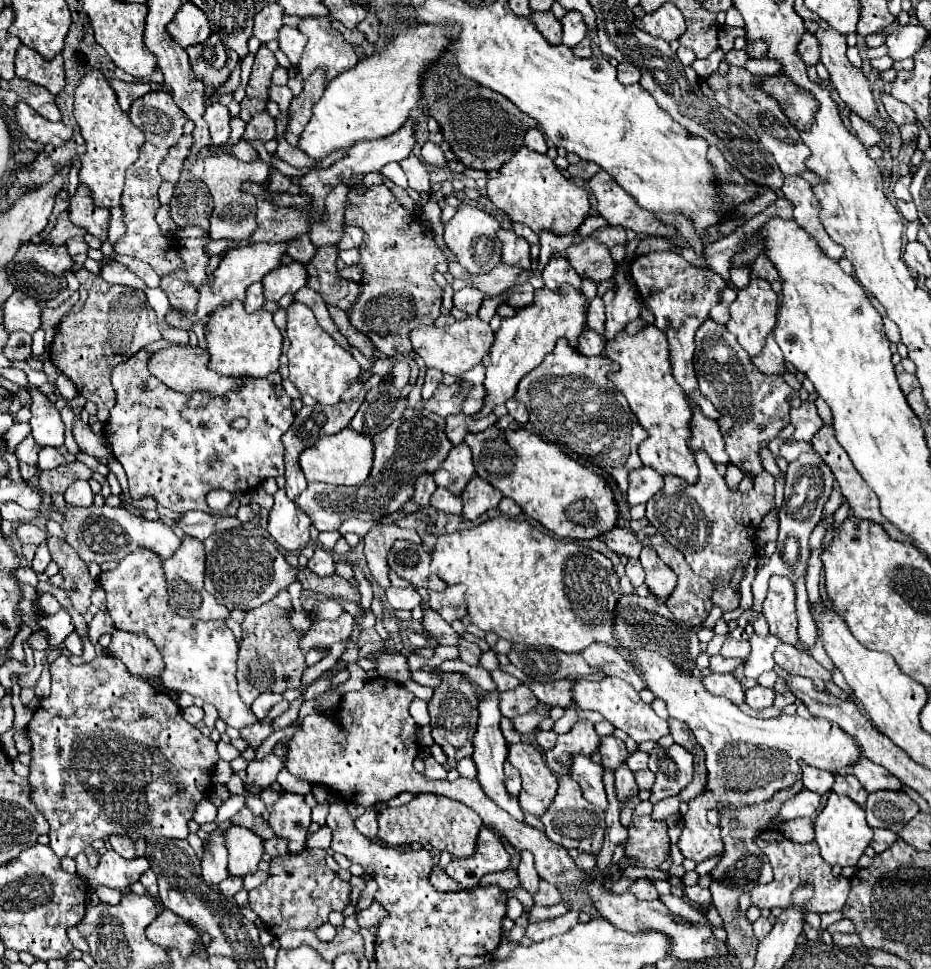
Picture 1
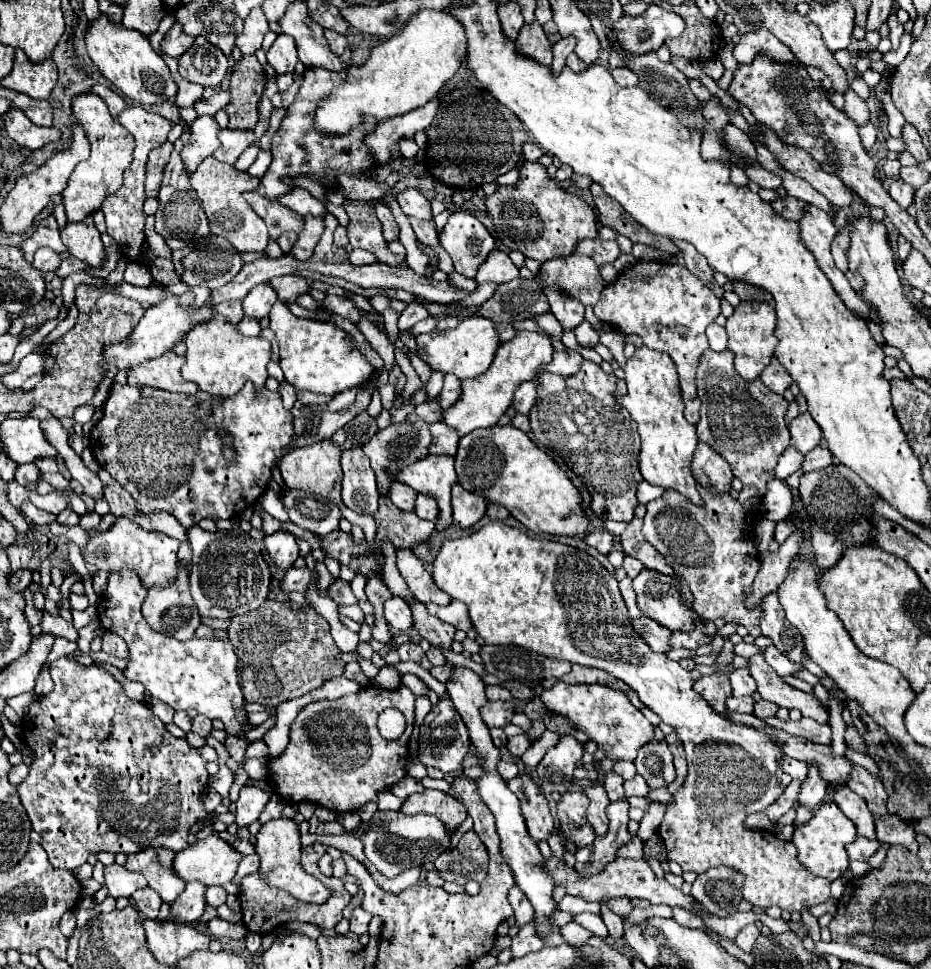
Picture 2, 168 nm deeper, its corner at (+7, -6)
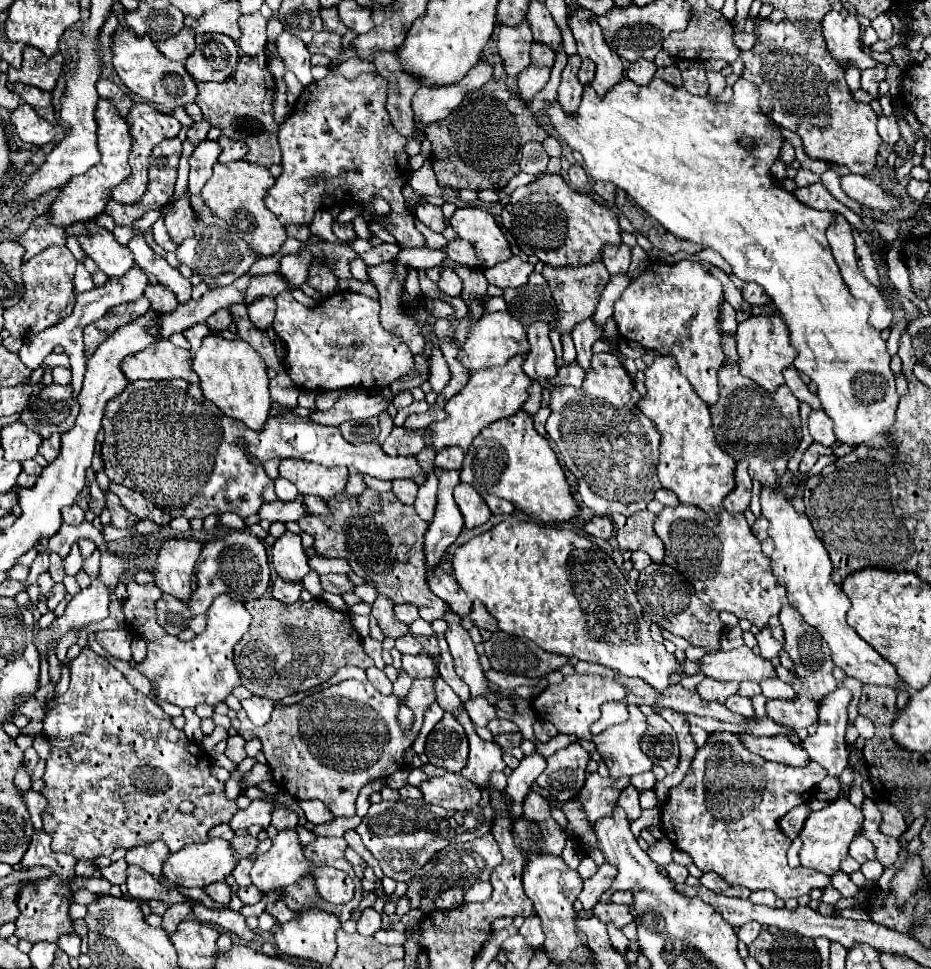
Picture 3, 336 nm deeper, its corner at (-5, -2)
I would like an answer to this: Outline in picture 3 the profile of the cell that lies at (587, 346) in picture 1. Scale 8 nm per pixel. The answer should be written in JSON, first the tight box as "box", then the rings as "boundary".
{"box":[552,361,585,388],"boundary":[[[574,361],[568,366],[558,368],[558,373],[555,379],[556,384],[552,384],[552,386],[571,385],[575,388],[580,388],[584,378],[585,371],[576,363],[576,361]]]}

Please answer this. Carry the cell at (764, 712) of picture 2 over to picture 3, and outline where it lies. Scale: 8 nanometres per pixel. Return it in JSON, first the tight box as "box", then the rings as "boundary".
{"box":[766,606,838,730],"boundary":[[[794,606],[782,608],[782,612],[780,612],[780,626],[782,626],[784,638],[786,638],[784,640],[784,650],[794,660],[794,664],[796,664],[794,674],[800,678],[792,686],[796,690],[796,694],[798,694],[798,700],[768,699],[768,702],[766,702],[766,712],[776,722],[786,724],[786,726],[790,726],[794,730],[800,730],[800,728],[810,726],[818,718],[818,702],[824,698],[824,694],[832,692],[838,686],[834,676],[832,676],[834,662],[830,658],[830,650],[828,650],[826,642],[822,640],[822,636],[818,636],[818,632],[810,624],[806,624],[802,620],[800,612]]]}

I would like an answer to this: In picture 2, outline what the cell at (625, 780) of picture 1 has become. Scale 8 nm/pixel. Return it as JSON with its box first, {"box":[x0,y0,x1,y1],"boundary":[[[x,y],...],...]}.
{"box":[576,800,632,878],"boundary":[[[620,800],[618,804],[610,804],[606,810],[610,820],[608,834],[602,836],[602,840],[596,838],[594,844],[588,844],[576,852],[576,872],[582,878],[602,872],[610,862],[616,860],[618,848],[630,844],[632,840],[630,832],[626,830],[626,824],[630,820],[628,802]]]}

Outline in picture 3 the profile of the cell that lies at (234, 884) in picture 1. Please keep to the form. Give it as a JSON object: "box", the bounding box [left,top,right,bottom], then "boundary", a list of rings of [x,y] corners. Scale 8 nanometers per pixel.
{"box":[204,882,232,906],"boundary":[[[214,882],[214,884],[206,886],[206,888],[204,888],[204,892],[206,892],[208,896],[212,896],[216,902],[224,904],[224,906],[228,906],[228,904],[230,904],[232,890],[230,890],[230,886],[228,886],[226,882]]]}

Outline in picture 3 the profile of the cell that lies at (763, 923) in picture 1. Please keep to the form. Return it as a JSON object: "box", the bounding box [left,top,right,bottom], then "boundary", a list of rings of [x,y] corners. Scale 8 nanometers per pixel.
{"box":[738,922,762,944],"boundary":[[[748,922],[748,924],[744,924],[742,928],[738,928],[738,938],[744,942],[744,944],[752,944],[754,940],[756,940],[756,936],[760,934],[760,930],[762,930],[762,926],[758,924],[758,922]]]}

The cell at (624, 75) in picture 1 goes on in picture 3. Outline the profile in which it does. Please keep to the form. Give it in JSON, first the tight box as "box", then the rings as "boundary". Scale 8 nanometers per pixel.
{"box":[626,60,656,86],"boundary":[[[636,60],[628,66],[626,70],[626,76],[638,84],[638,86],[644,86],[648,84],[652,78],[654,78],[654,72],[656,72],[656,64],[654,62],[648,62],[648,60]]]}

